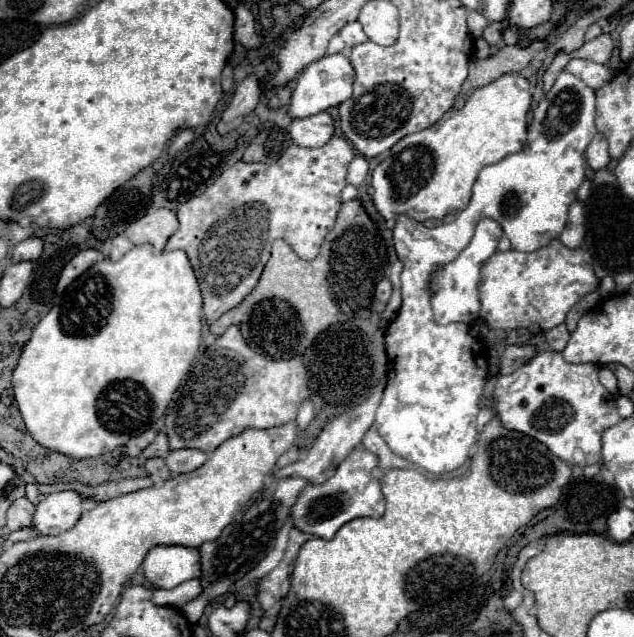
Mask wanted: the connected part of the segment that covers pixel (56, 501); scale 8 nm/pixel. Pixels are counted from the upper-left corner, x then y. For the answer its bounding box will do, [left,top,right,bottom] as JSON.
[33,490,87,536]

